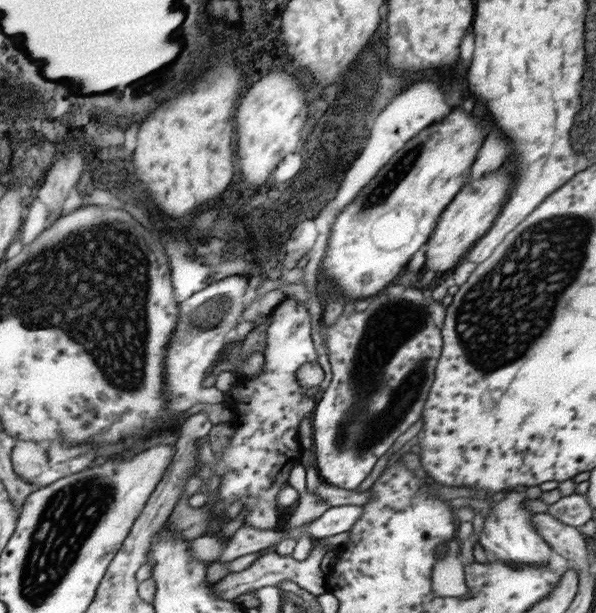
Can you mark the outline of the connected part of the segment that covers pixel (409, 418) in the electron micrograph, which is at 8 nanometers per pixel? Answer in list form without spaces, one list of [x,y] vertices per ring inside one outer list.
[[[395,285],[389,288],[389,292],[382,294],[382,292],[372,298],[363,312],[352,312],[349,316],[340,316],[336,318],[334,324],[323,324],[322,329],[326,331],[326,347],[328,347],[328,362],[331,369],[331,379],[328,384],[328,388],[318,394],[320,396],[320,402],[318,402],[318,408],[315,408],[314,416],[312,416],[312,442],[314,448],[312,449],[312,464],[317,470],[317,474],[320,476],[323,483],[333,485],[336,488],[342,488],[343,490],[356,489],[356,486],[368,476],[368,472],[372,470],[372,466],[376,464],[376,460],[390,448],[392,442],[400,436],[403,432],[406,432],[406,428],[411,424],[414,424],[418,418],[420,418],[420,412],[422,412],[422,404],[426,400],[426,392],[430,388],[430,382],[432,382],[432,376],[434,376],[434,364],[438,362],[438,356],[440,356],[440,326],[442,326],[442,320],[444,320],[444,308],[440,304],[436,304],[434,300],[426,300],[418,289],[406,288],[402,285]]]

